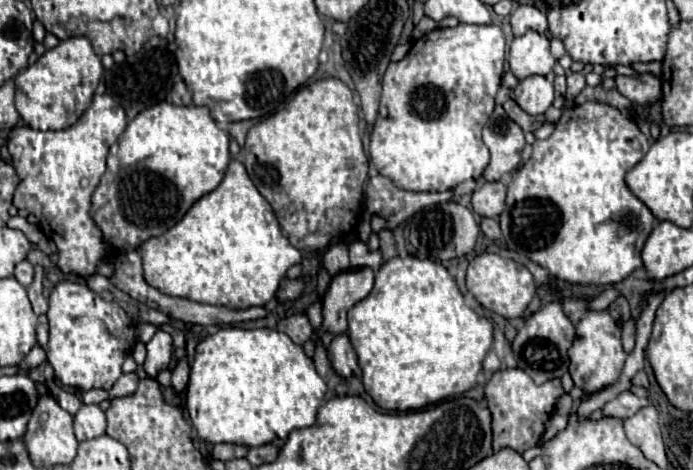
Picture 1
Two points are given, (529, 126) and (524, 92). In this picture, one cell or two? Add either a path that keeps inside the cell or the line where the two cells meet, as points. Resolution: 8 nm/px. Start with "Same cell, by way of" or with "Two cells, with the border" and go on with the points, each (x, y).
Two cells, with the border (513, 100), (525, 112), (527, 112), (527, 114), (530, 114), (531, 116), (537, 118)

